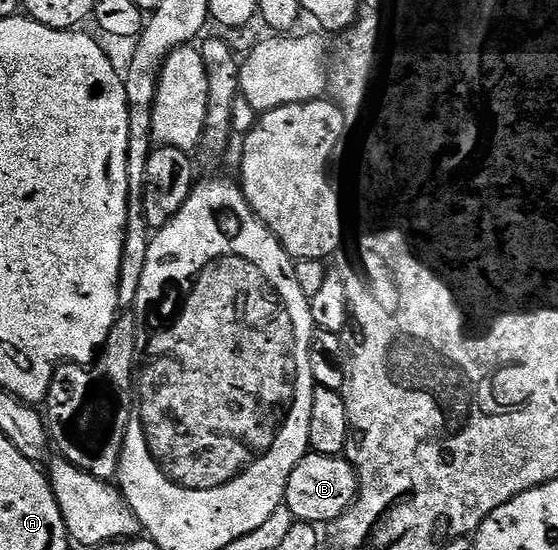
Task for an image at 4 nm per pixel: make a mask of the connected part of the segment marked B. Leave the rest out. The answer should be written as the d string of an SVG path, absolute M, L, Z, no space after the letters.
M309 452L299 461L297 468L293 468L289 476L285 505L292 519L312 524L331 524L351 507L358 492L359 478L355 475L354 466L346 457Z

